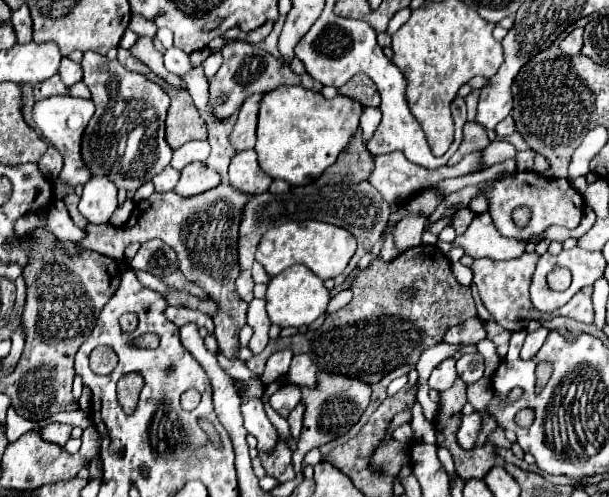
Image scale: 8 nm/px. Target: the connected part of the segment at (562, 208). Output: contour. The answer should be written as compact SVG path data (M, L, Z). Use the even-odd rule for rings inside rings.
M513 173L513 175L507 175L503 179L493 179L493 181L483 181L479 185L471 185L471 187L463 187L455 193L449 193L447 197L443 197L441 205L429 215L429 223L435 223L439 221L441 217L447 215L447 211L455 209L455 207L463 207L463 205L469 205L471 199L477 197L479 191L485 191L487 193L487 201L489 201L489 215L493 217L493 225L497 225L497 231L503 235L503 237L513 237L517 241L524 241L526 243L539 243L534 240L529 240L536 236L541 239L542 234L551 225L560 225L568 227L573 230L576 229L581 221L581 215L583 215L583 195L579 191L575 191L567 179L545 179L541 177L539 173ZM517 205L529 205L531 209L531 221L525 229L517 229L513 219L511 219L511 211L517 207Z

